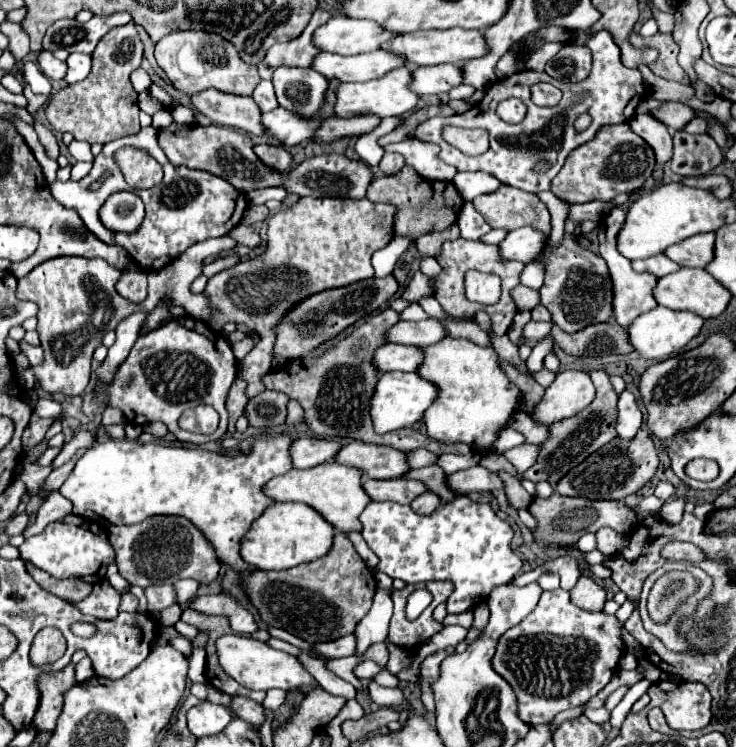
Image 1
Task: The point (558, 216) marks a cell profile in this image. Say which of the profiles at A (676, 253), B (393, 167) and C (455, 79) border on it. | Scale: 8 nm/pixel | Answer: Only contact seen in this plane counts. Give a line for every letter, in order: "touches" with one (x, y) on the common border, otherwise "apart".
A: apart
B: apart
C: apart

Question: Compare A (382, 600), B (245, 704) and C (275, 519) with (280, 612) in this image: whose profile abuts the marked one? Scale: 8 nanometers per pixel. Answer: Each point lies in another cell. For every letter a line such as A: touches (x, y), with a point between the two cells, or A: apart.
A: touches (367, 611)
B: apart
C: touches (302, 562)

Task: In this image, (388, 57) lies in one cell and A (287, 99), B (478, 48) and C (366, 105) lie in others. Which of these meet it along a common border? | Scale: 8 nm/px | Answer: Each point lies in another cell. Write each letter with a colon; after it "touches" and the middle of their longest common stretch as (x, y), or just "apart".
A: touches (320, 73)
B: touches (398, 53)
C: touches (375, 78)

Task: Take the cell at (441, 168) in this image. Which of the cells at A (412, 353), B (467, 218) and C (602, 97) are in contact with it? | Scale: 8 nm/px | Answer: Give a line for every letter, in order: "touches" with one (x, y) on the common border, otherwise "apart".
A: apart
B: apart
C: touches (438, 152)

